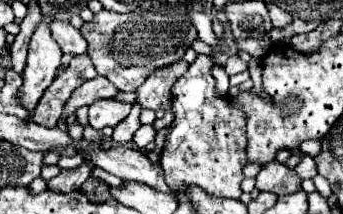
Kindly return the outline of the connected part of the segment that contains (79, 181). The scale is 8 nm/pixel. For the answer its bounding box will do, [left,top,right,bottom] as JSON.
[47,165,91,191]

